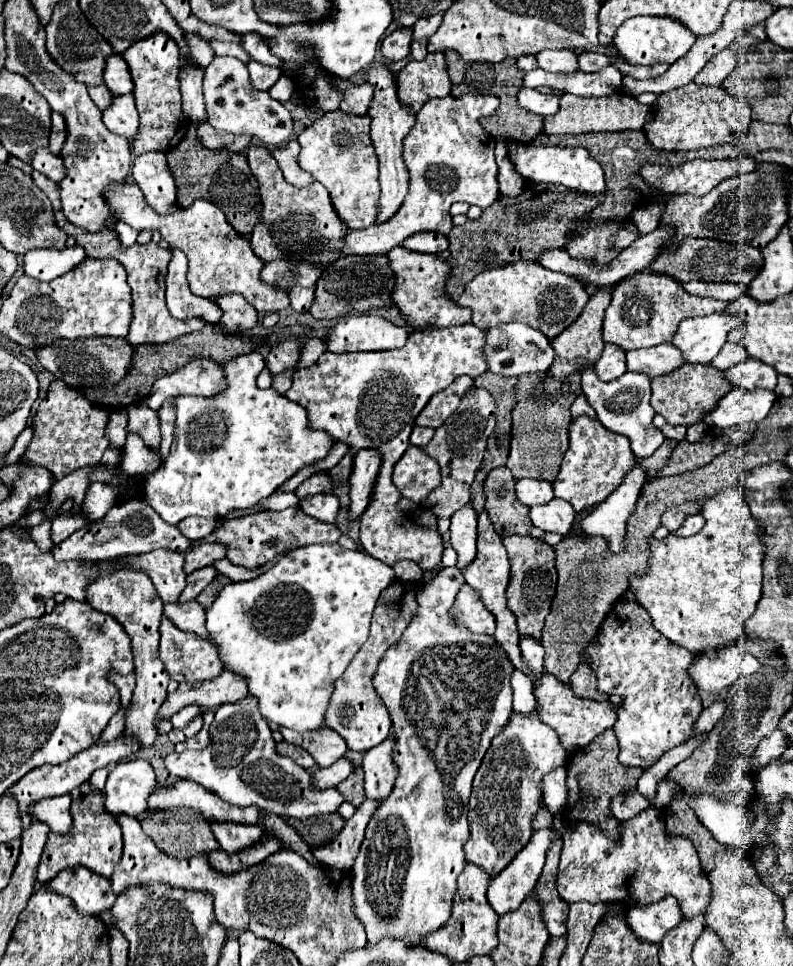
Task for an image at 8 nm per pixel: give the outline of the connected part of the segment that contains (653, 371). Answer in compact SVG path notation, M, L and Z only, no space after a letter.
M661 343L661 345L649 347L649 349L627 351L625 355L627 355L629 371L645 373L649 377L659 377L659 375L671 373L685 363L681 353L671 343Z

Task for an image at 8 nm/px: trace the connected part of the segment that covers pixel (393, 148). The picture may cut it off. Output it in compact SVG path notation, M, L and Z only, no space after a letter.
M371 65L367 73L367 81L375 87L373 103L369 109L371 117L371 141L375 145L375 153L379 157L379 183L381 183L381 197L379 197L379 209L377 209L377 219L375 225L389 221L401 207L407 195L409 187L409 171L403 161L403 139L415 125L415 115L407 111L399 99L397 99L397 87L391 71L385 65Z

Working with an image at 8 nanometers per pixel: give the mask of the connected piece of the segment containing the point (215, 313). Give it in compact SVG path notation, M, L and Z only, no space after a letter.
M161 240L158 245L164 249L173 249L173 259L169 263L169 273L167 273L167 307L173 317L177 319L191 319L191 317L203 317L205 321L221 321L223 311L217 307L217 303L195 297L189 291L185 273L187 273L187 257L177 251L169 243Z

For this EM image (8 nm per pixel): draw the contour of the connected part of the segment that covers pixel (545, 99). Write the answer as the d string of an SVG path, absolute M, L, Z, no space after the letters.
M519 91L519 105L537 115L553 115L559 107L559 95L545 95L539 91Z

